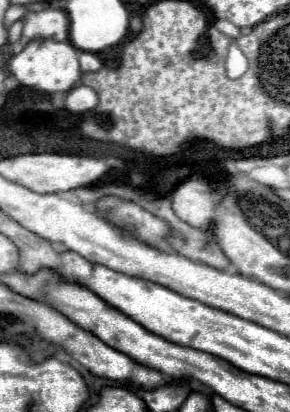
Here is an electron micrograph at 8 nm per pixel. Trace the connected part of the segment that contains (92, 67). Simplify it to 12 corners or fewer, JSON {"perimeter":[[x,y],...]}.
{"perimeter":[[80,52],[82,72],[96,72],[102,68],[98,54]]}

